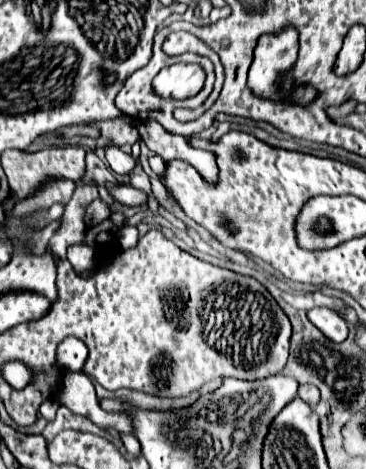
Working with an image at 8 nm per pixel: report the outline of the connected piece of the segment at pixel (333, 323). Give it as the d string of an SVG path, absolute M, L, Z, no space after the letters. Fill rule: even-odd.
M316 307L316 309L308 311L308 319L324 333L326 339L330 339L334 343L346 341L346 337L348 337L348 323L334 309Z

